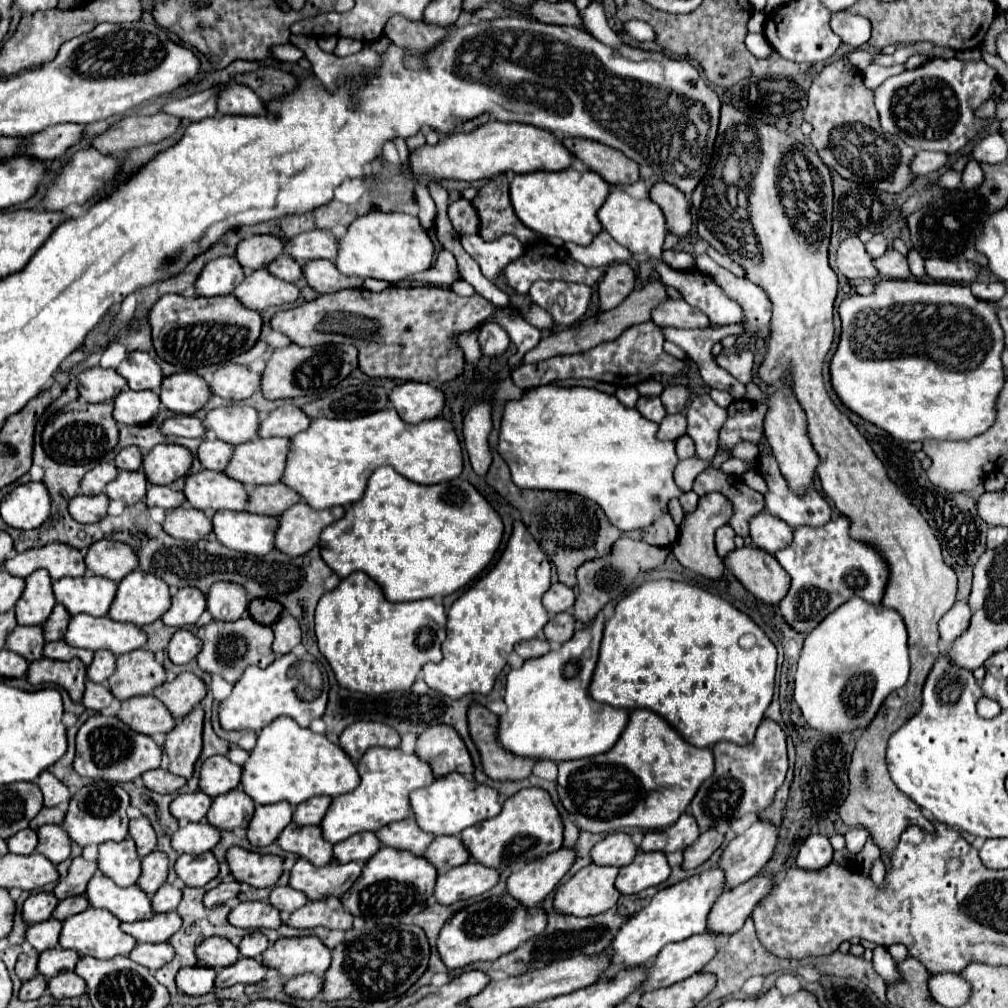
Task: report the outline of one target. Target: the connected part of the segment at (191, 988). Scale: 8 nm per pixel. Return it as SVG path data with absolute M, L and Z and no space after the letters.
M203 966L183 968L175 976L175 984L177 984L179 992L189 994L189 996L203 996L203 994L211 992L213 980L215 980L215 970L203 968Z

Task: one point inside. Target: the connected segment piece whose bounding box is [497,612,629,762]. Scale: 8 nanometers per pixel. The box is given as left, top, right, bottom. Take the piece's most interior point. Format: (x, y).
(549, 717)

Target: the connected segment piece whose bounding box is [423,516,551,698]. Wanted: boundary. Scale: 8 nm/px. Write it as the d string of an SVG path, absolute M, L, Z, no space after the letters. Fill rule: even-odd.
M513 516L511 538L499 562L463 592L447 614L447 640L441 644L443 660L423 666L423 680L433 690L449 698L465 694L489 694L497 674L505 666L505 656L523 640L535 638L549 620L541 604L543 594L551 584L551 564L533 536L527 532L519 516Z

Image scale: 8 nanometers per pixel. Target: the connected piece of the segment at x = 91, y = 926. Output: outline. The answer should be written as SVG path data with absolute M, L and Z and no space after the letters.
M87 908L81 914L75 914L63 920L63 930L59 934L59 946L75 950L81 956L93 956L99 960L107 960L113 956L127 956L135 946L135 938L121 932L119 924L121 922L111 912L99 910L99 908Z

